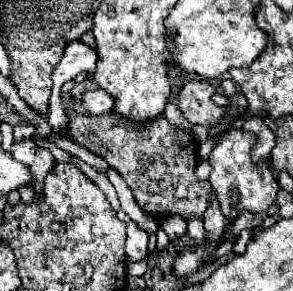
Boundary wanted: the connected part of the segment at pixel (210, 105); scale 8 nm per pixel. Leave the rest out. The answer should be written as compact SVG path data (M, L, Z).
M189 81L179 89L177 107L191 125L215 127L223 119L223 107L211 101L213 95L215 87L209 81Z

